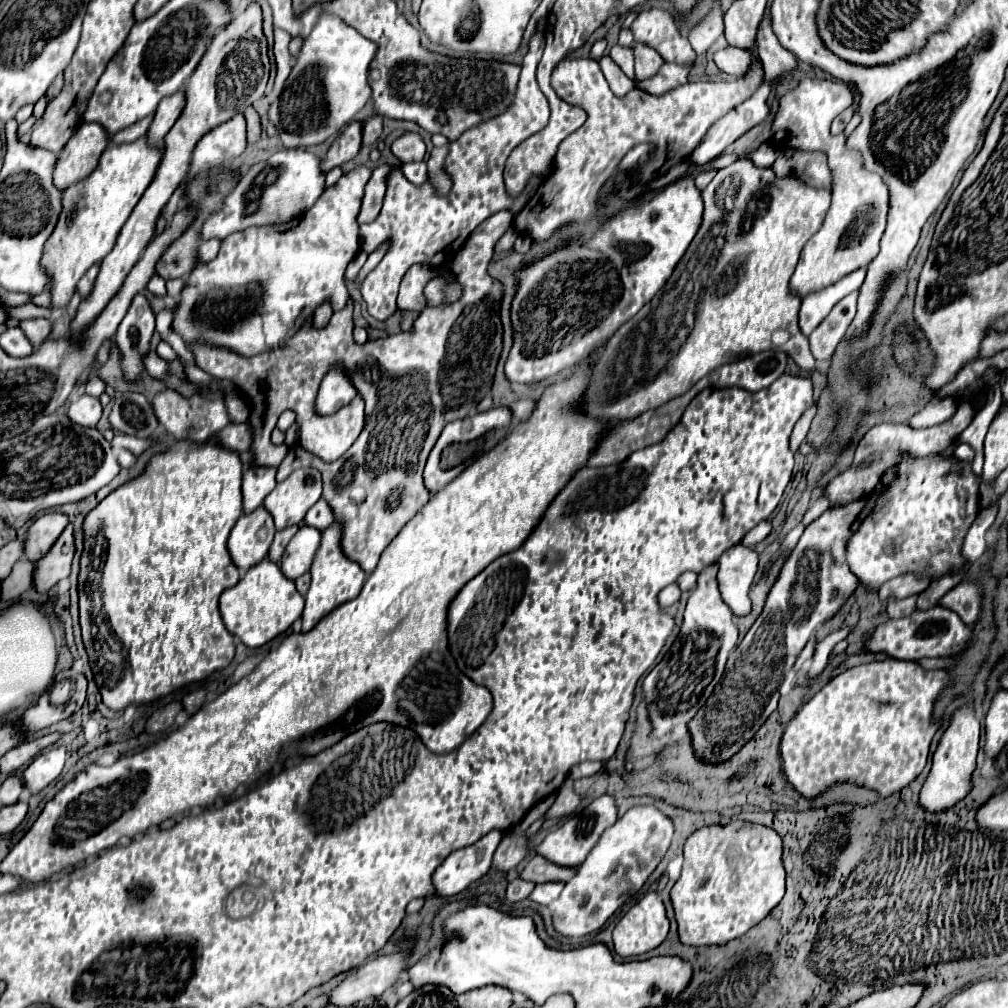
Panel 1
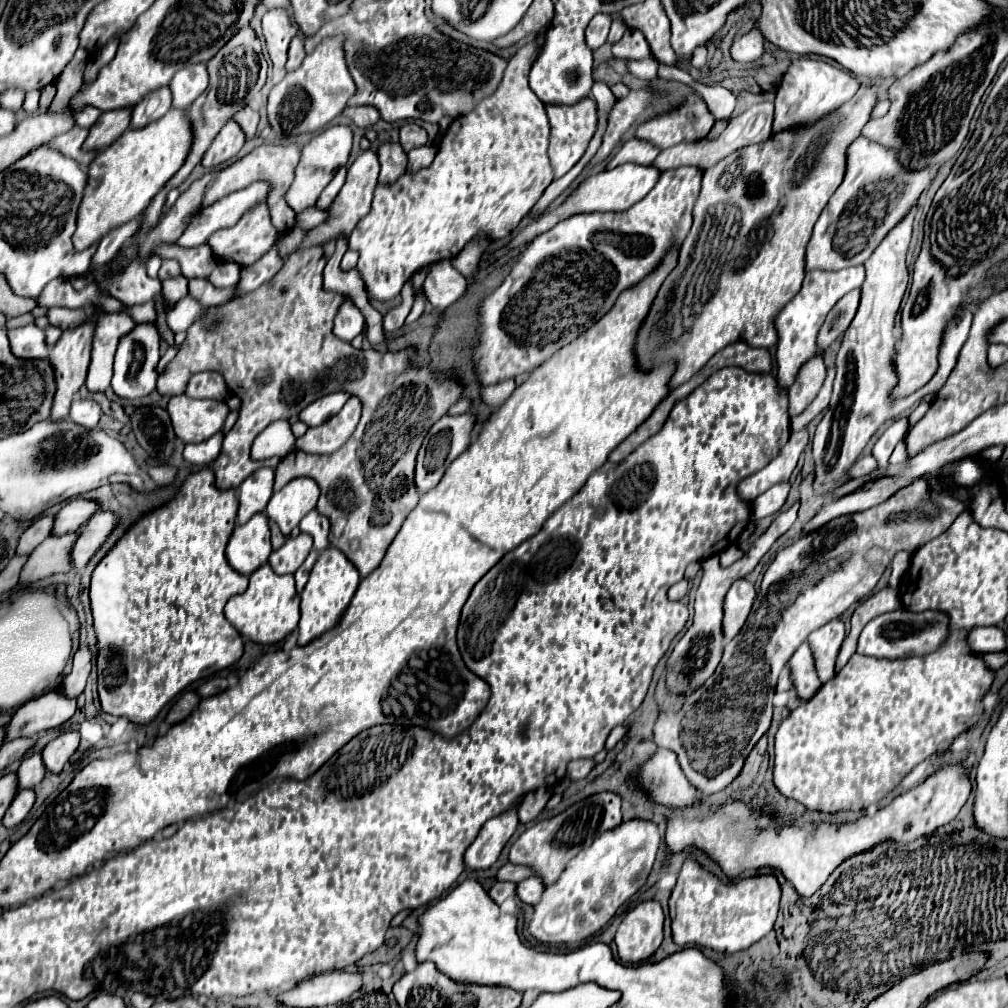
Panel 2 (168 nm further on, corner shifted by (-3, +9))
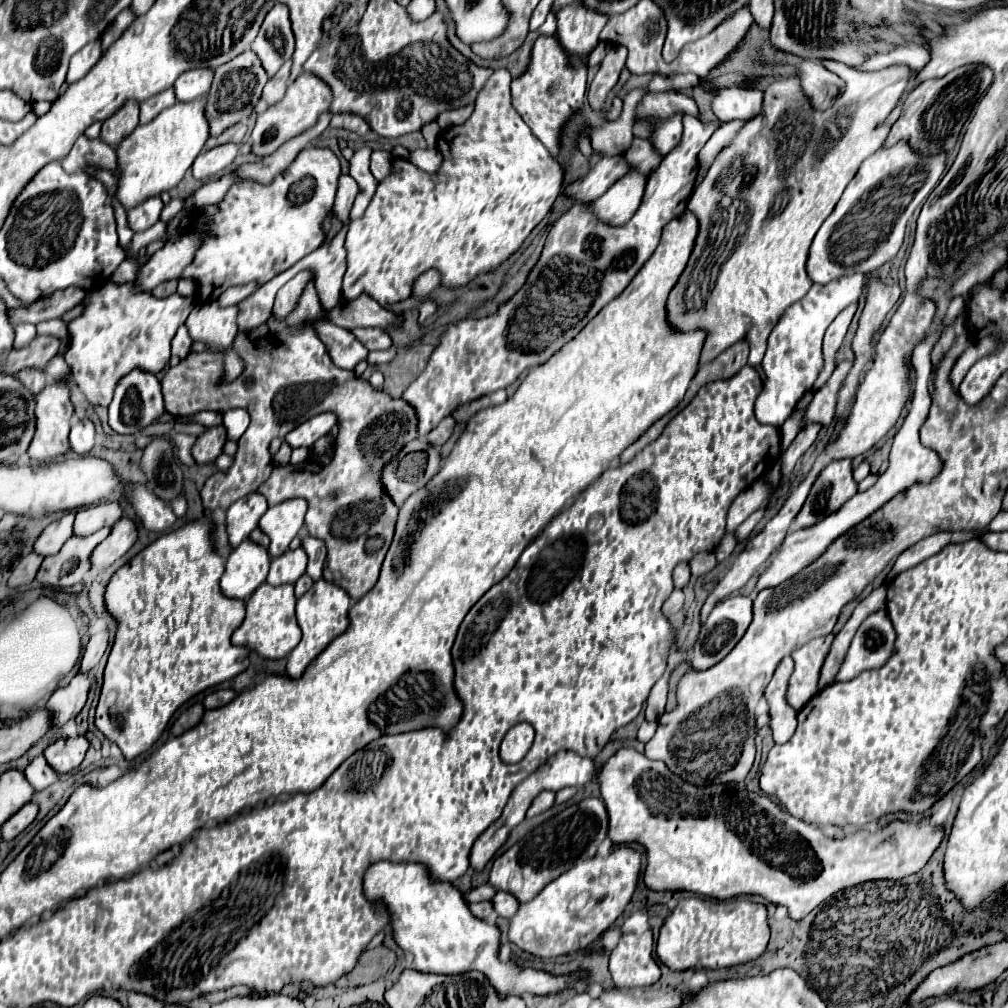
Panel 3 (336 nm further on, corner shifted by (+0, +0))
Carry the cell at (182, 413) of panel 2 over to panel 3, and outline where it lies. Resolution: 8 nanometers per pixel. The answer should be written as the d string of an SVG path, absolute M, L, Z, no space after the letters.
M224 426L208 428L208 432L202 434L202 438L198 438L194 448L192 448L192 456L194 456L196 464L216 462L216 458L222 454L222 448L224 448L226 440L228 438L226 438L226 428Z

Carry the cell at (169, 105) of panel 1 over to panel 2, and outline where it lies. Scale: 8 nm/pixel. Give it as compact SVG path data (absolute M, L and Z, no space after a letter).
M189 65L189 69L181 69L181 73L177 73L169 83L169 89L173 93L173 109L189 109L191 103L207 89L207 81L209 79L205 65Z

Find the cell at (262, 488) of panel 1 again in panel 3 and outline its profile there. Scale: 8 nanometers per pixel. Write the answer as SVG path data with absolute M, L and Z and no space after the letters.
M258 492L248 494L246 498L240 498L238 502L234 502L234 506L228 508L226 532L228 532L232 548L236 548L248 538L250 530L258 526L258 520L262 518L266 510L268 510L266 498L262 498L262 494Z

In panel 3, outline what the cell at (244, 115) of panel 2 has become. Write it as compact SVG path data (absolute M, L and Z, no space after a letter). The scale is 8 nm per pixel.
M234 124L234 126L230 126L228 130L224 130L220 136L216 136L216 138L208 138L206 148L214 148L214 146L220 146L220 144L226 144L226 142L242 144L244 134L246 134L246 126L244 126L244 124Z

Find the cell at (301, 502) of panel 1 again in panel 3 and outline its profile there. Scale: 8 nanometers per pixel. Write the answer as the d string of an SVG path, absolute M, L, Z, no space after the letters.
M294 498L286 500L274 508L268 508L260 518L258 528L270 538L270 556L278 558L288 550L292 538L300 532L306 514L306 500Z

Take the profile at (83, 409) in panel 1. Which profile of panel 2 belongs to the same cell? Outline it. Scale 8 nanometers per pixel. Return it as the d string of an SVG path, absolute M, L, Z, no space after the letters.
M93 399L73 401L71 413L69 413L71 421L77 421L85 429L93 429L99 423L99 417L101 417L101 407L97 401L93 401Z

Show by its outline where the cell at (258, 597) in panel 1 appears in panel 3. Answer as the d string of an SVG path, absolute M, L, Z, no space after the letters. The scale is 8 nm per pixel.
M262 584L256 594L252 594L246 602L246 618L240 628L232 634L232 642L238 646L250 646L262 658L286 658L300 642L300 626L296 624L296 596L292 584L270 586Z

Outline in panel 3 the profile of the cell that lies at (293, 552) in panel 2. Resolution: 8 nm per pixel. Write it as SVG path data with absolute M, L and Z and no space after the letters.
M302 548L288 550L286 554L278 556L270 564L268 572L268 584L280 586L280 584L294 584L304 572L306 572L306 552Z

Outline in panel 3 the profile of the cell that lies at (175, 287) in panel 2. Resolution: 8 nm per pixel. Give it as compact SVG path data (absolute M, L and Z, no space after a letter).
M106 282L100 290L90 292L88 304L82 316L68 324L70 330L70 346L66 352L66 364L72 370L72 376L86 396L86 400L94 406L110 406L112 394L120 378L124 378L134 368L140 368L150 374L158 374L170 360L170 342L182 322L186 322L190 310L194 308L194 298L182 298L180 294L172 294L168 298L154 298L152 294L138 294L132 290L132 284L118 286L114 282Z

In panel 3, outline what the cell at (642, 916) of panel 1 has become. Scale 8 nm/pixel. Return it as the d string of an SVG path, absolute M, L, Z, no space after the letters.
M652 932L624 934L610 952L610 974L616 988L642 988L660 980L652 958Z

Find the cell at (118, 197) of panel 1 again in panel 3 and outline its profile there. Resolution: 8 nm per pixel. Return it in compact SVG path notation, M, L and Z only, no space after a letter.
M206 96L194 102L176 102L174 106L162 110L152 122L136 126L136 130L122 140L118 146L118 190L116 198L130 208L142 198L150 198L150 194L158 196L160 192L168 192L174 188L192 166L194 158L200 154L202 146L208 140L208 122L204 116Z

